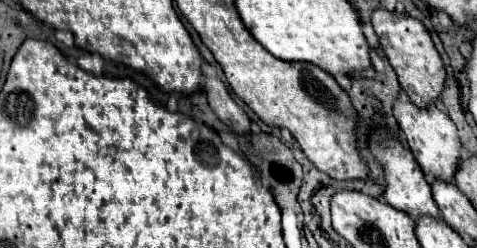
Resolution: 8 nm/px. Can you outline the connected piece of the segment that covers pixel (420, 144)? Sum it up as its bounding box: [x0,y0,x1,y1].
[393,97,461,181]

